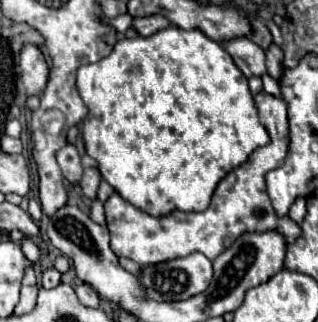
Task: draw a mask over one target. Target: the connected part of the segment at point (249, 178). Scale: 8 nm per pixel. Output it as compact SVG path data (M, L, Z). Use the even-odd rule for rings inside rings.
M265 91L255 95L255 103L259 109L261 123L267 129L271 141L269 145L253 151L247 163L243 163L241 167L231 171L225 179L221 179L221 183L213 193L211 205L205 211L187 213L187 211L175 209L169 215L151 217L149 213L125 201L119 193L113 193L105 201L105 217L107 217L109 235L111 235L111 249L119 257L129 257L139 265L153 265L153 263L171 261L177 257L187 257L193 251L199 251L213 261L217 255L221 255L221 251L229 249L233 241L245 231L255 231L255 233L277 231L285 237L287 245L301 235L301 227L297 223L293 223L289 217L277 217L265 189L265 175L271 169L281 167L289 149L287 103L281 97L267 95Z

